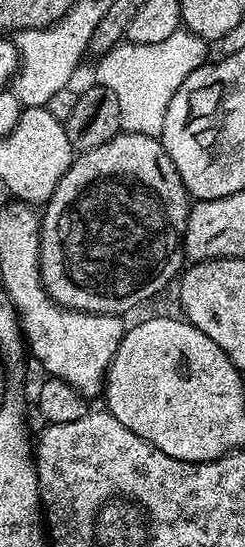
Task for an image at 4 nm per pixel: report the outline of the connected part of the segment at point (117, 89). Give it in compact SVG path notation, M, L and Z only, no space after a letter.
M180 31L169 35L169 39L164 39L161 43L145 43L144 45L132 45L130 43L120 43L115 48L102 54L98 58L99 66L95 73L98 84L109 87L113 95L117 95L117 104L121 107L121 123L123 129L128 133L140 133L150 137L162 138L165 127L165 111L169 111L169 99L177 95L177 87L189 79L193 71L197 71L208 60L208 42L202 41L196 33Z

